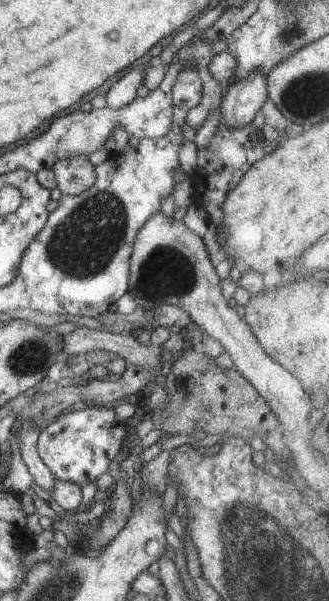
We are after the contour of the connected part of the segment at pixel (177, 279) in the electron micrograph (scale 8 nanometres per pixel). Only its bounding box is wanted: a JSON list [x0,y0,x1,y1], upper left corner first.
[127,211,310,432]

